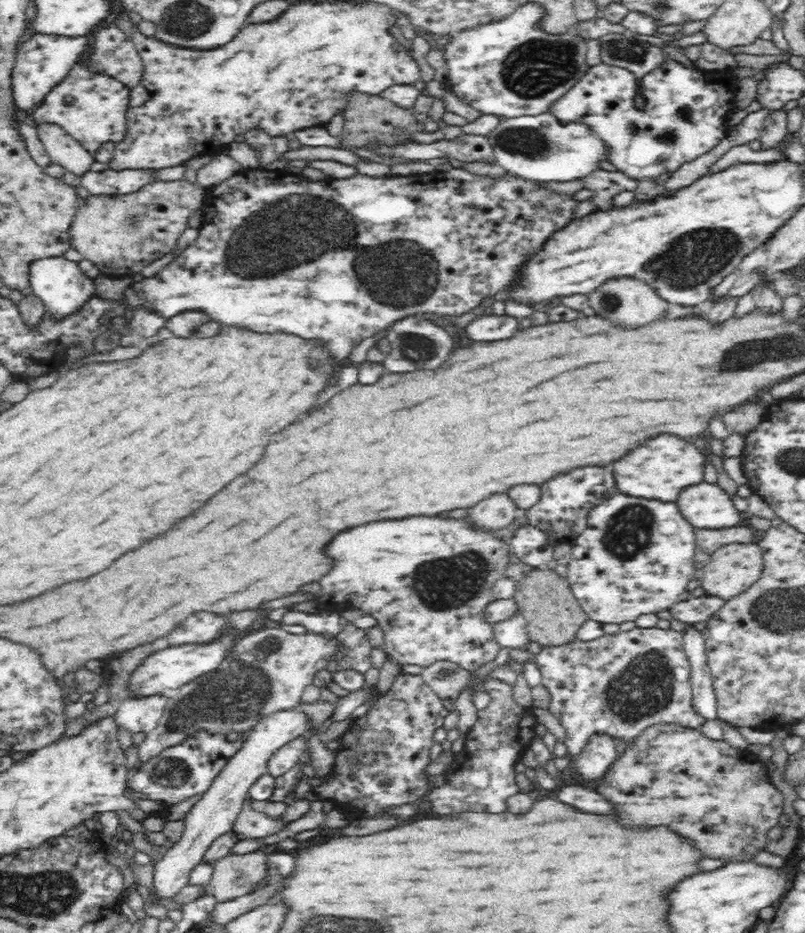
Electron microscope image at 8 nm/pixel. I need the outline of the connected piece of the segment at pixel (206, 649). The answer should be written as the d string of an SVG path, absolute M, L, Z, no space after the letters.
M226 625L220 636L209 643L183 644L169 646L156 651L148 656L132 674L131 689L139 697L161 695L166 689L180 689L198 678L208 674L210 670L218 670L218 666L224 662L224 658L234 650L236 640L240 639L242 631L238 631L232 625Z

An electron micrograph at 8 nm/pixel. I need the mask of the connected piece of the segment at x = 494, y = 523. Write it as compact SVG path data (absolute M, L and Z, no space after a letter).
M508 492L492 493L467 511L468 519L484 527L486 531L499 531L508 526L522 512Z

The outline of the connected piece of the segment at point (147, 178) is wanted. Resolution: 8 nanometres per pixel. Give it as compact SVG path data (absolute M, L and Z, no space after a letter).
M153 169L91 171L80 178L91 196L122 196L136 192L141 186L156 180Z

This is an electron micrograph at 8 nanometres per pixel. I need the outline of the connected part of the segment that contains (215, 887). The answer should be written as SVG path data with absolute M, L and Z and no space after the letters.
M258 850L221 858L213 868L210 894L218 903L246 896L264 880L266 859L267 855Z

